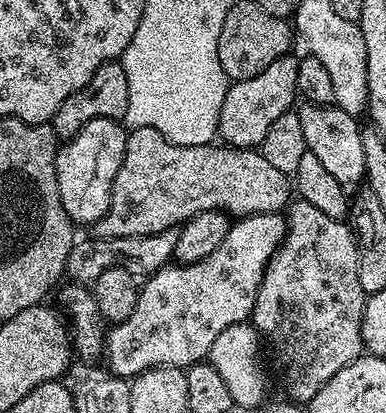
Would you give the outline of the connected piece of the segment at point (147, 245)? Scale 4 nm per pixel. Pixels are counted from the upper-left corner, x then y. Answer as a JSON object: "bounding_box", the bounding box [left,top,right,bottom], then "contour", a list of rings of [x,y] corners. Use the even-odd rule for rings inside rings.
{"bounding_box":[66,230,178,284],"contour":[[[165,230],[148,236],[120,236],[119,238],[99,238],[89,236],[75,241],[66,261],[66,274],[74,284],[93,284],[108,268],[119,266],[124,272],[145,280],[162,266],[171,265],[176,250],[178,230]]]}

